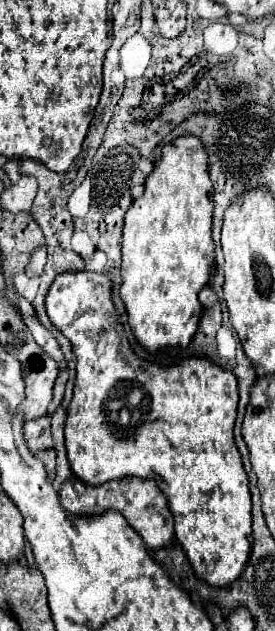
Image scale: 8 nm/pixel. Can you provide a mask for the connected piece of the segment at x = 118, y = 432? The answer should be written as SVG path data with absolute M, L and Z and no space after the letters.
M83 270L83 272L69 272L69 274L63 274L63 276L57 276L55 282L51 284L49 292L47 292L45 306L47 306L47 314L49 314L51 324L61 334L65 334L67 340L71 342L73 356L77 360L77 378L75 378L75 388L73 388L73 400L69 404L67 420L65 420L65 448L67 448L67 458L69 458L71 472L81 482L85 482L87 486L103 486L103 484L107 484L111 480L123 480L123 478L129 478L129 476L141 476L141 478L153 480L167 498L169 510L171 510L174 518L175 536L177 536L179 544L183 546L195 576L199 580L203 580L207 586L213 586L213 588L225 588L227 586L229 588L241 576L241 572L245 570L245 562L247 562L249 552L251 552L251 532L253 532L251 530L253 522L251 522L249 478L247 478L247 472L243 468L241 454L239 454L239 450L235 446L235 440L233 440L233 424L235 424L237 402L239 402L235 376L229 370L223 370L223 368L215 366L207 358L189 358L189 360L183 360L183 362L179 362L175 366L167 366L167 368L159 366L159 364L141 362L133 354L125 332L121 334L123 326L121 326L119 316L117 316L117 312L113 308L113 302L111 302L111 282L103 274L93 274L93 272Z

